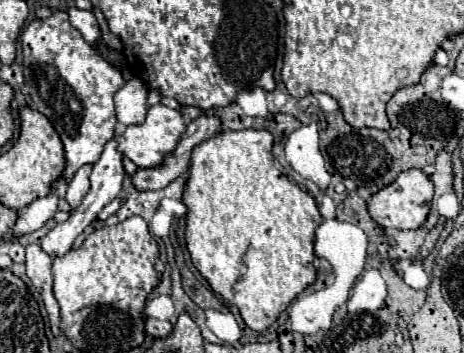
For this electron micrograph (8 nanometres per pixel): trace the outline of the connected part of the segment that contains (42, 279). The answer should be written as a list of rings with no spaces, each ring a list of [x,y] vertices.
[[[29,245],[27,247],[27,277],[35,285],[35,289],[41,293],[45,309],[49,313],[49,323],[51,331],[55,337],[61,335],[59,331],[59,305],[53,297],[53,277],[51,277],[51,257],[39,247],[39,245]]]

